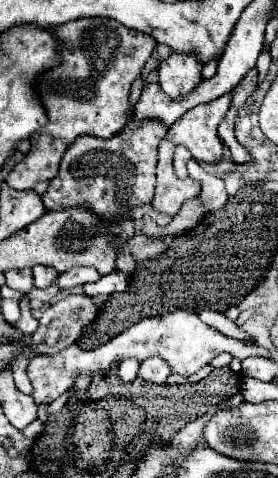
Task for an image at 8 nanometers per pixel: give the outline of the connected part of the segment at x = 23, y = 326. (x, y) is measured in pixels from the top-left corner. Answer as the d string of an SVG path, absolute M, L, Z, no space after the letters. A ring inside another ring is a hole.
M22 298L19 302L21 309L20 322L16 324L16 328L22 332L22 334L34 334L38 330L38 320L32 316L32 312L29 309L29 300Z

